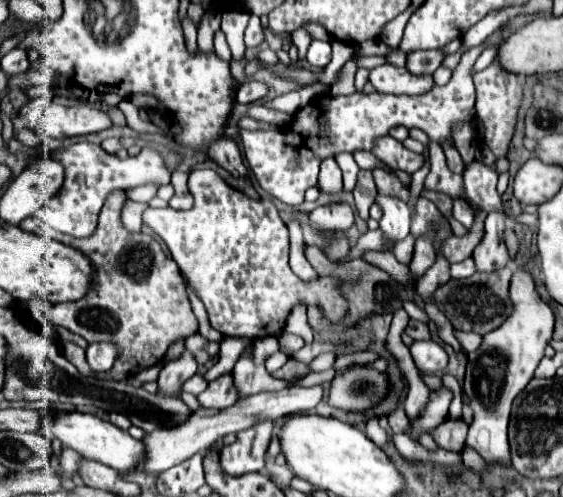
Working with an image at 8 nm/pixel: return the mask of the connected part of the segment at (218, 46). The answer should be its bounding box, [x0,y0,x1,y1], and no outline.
[214,29,231,61]

